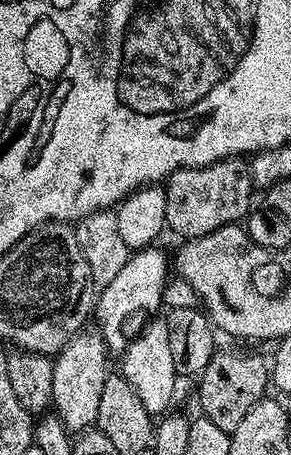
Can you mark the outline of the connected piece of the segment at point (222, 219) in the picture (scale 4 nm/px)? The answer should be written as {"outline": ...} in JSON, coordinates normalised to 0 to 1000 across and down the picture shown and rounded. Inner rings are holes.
{"outline":[[[835,349],[753,352],[691,369],[619,369],[588,378],[564,413],[570,495],[619,523],[663,527],[780,492],[825,492],[869,455],[866,422],[866,385]]]}

